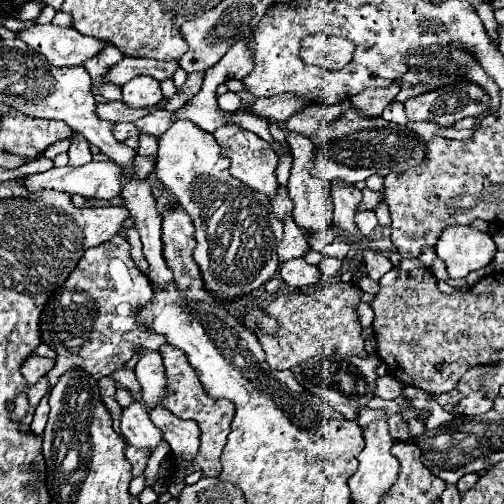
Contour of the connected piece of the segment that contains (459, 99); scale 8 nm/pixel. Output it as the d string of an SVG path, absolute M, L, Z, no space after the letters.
M452 86L452 90L432 90L420 98L412 98L404 104L410 120L436 122L438 126L450 128L466 116L488 114L486 94L476 86Z

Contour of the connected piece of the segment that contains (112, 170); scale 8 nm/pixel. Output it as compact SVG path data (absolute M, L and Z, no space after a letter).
M112 160L108 162L90 162L84 164L80 168L72 168L72 166L62 166L62 168L50 168L48 172L42 174L32 174L20 180L22 186L26 186L28 192L36 192L36 190L58 190L58 192L66 192L66 194L80 194L80 196L94 196L100 200L110 200L116 198L122 190L122 172L120 166L116 166Z

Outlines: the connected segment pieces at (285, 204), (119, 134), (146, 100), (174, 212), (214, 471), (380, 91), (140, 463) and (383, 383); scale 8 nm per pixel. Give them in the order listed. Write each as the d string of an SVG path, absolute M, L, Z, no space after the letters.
M278 186L276 196L270 198L270 204L272 204L274 214L276 214L280 220L284 220L288 214L292 214L292 202L288 200L288 192L286 192L284 186Z
M122 122L122 124L114 124L112 134L114 134L114 138L116 138L118 142L124 142L124 140L130 138L130 136L138 136L138 128L136 128L136 124L132 124L132 122Z
M132 78L132 82L122 86L122 102L130 108L154 108L160 98L160 82L154 78Z
M172 206L162 212L162 248L166 266L174 272L174 280L178 282L180 292L190 300L206 300L214 304L222 304L214 300L208 292L202 290L200 270L192 262L194 250L194 224L182 206Z
M166 343L160 347L160 353L167 378L167 392L161 400L162 406L182 420L194 420L200 428L200 448L198 448L198 454L196 454L196 462L184 464L182 460L178 462L178 458L172 454L174 466L172 466L172 474L168 476L168 480L172 480L172 476L180 474L182 470L184 470L184 474L202 472L204 478L208 478L208 476L216 478L222 472L220 454L222 454L222 448L224 448L224 442L226 442L226 436L228 436L228 430L230 430L230 422L236 414L236 408L226 398L208 398L204 386L196 378L196 372L192 370L192 366L188 366L188 360L184 358L184 354L180 354L178 350L172 350L170 345Z
M396 84L386 88L372 88L372 90L364 90L362 94L356 94L356 98L352 98L350 102L362 118L378 118L382 116L382 110L390 106L396 92L398 92Z
M130 444L126 446L126 458L128 458L128 462L132 464L132 478L142 476L144 468L146 468L146 462L148 462L148 456L150 456L148 450L138 450L136 446L130 446Z
M380 376L376 378L376 388L374 394L378 398L386 398L386 400L394 400L398 396L402 396L402 382L396 382L396 378L392 376Z

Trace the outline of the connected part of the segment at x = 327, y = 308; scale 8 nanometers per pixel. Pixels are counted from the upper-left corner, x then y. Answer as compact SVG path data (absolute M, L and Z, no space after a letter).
M348 282L326 284L316 292L282 294L266 306L266 314L278 322L276 334L266 334L260 328L256 338L266 352L266 362L272 370L288 370L302 360L314 356L352 356L364 352L362 326L358 322L356 306L362 302L362 290Z

